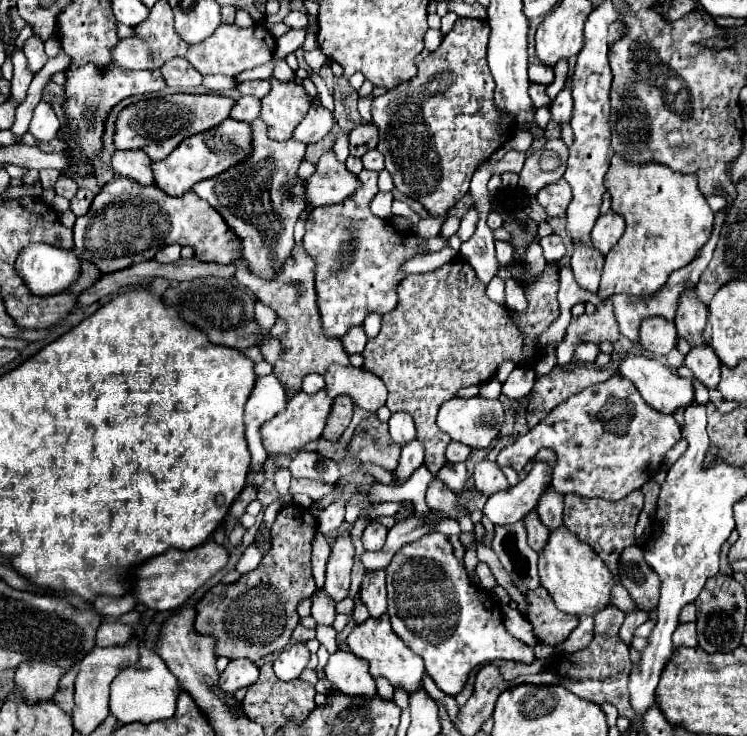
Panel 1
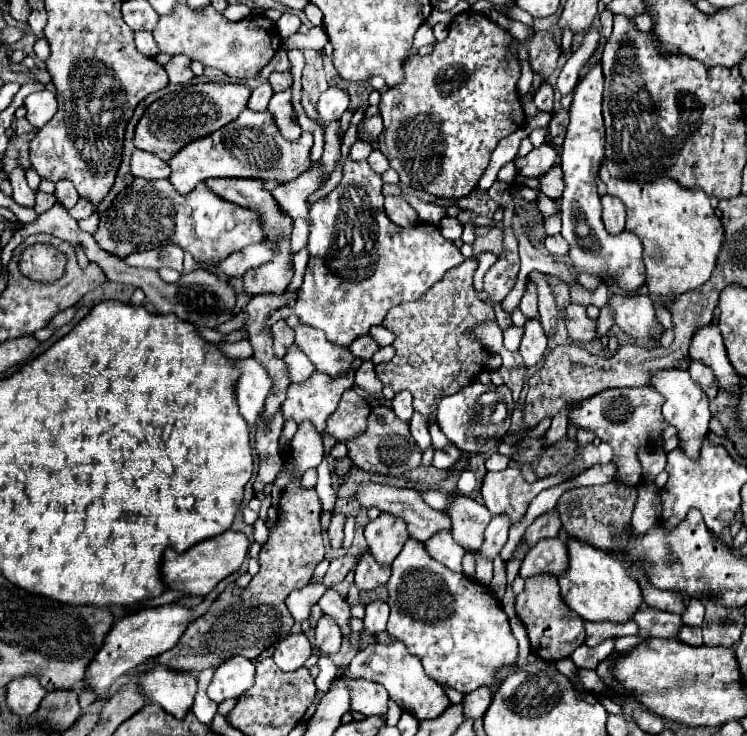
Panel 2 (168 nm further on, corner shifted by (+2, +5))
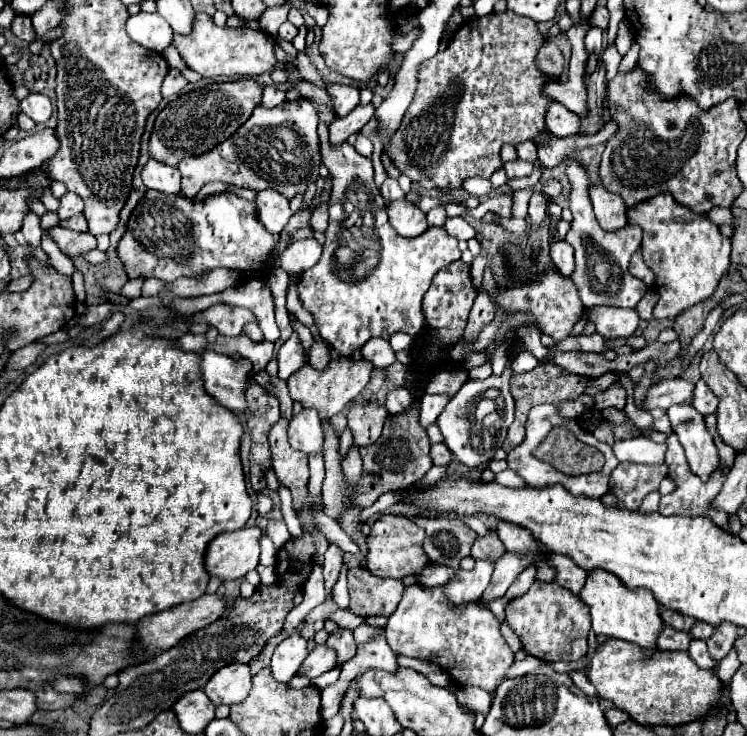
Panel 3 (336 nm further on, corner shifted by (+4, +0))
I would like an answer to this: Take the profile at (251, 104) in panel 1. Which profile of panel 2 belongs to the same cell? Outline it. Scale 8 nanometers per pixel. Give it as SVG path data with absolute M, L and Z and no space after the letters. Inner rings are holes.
M269 82L257 86L257 88L251 92L249 108L251 108L251 110L257 110L257 112L267 110L267 104L269 104L271 96L273 96L273 88L269 88Z

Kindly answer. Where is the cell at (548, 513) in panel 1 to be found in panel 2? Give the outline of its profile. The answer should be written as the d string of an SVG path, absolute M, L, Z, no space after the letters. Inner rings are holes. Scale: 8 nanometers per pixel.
M551 510L551 512L545 512L541 514L523 534L523 542L519 542L517 546L523 544L525 552L529 552L529 548L533 548L533 544L537 544L537 540L543 540L543 538L555 538L561 530L561 520L559 520L559 514L557 510Z

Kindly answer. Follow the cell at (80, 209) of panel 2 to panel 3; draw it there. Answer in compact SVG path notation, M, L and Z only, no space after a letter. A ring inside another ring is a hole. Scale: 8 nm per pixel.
M79 213L79 217L65 219L65 221L61 221L59 225L67 227L67 229L73 229L73 231L87 231L87 219L85 219L83 213Z

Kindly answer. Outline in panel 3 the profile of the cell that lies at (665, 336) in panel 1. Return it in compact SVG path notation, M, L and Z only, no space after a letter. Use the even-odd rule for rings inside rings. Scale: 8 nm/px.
M593 307L583 313L585 319L593 319L597 325L597 333L609 339L629 337L637 331L639 315L635 309L621 309L621 307Z

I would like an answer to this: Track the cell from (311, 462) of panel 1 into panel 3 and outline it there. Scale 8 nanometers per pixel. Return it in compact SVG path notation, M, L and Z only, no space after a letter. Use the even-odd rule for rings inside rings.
M303 409L289 423L289 443L293 449L315 455L323 451L323 425L315 409Z

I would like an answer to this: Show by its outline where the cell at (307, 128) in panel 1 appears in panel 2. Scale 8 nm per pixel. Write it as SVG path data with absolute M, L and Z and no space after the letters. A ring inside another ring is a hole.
M331 86L327 92L323 92L317 102L317 112L325 124L339 120L347 108L349 108L349 92L337 86Z

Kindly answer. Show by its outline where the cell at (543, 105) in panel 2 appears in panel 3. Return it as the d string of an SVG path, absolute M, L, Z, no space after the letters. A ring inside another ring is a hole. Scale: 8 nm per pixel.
M553 101L547 107L547 129L557 137L569 137L579 131L579 117L565 105Z

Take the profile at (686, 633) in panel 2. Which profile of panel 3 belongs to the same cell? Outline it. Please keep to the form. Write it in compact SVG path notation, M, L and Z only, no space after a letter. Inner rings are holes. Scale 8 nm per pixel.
M691 639L689 655L691 655L691 659L693 659L695 663L699 663L699 667L703 667L703 669L715 669L715 665L717 665L717 663L709 657L707 645L705 645L705 641L701 641L701 639Z

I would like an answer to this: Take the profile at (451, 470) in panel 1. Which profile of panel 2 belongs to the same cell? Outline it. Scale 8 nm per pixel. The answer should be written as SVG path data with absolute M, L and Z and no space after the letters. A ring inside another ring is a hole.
M447 446L443 450L435 450L433 466L437 466L437 468L451 468L459 456L461 456L461 450L455 448L455 446Z

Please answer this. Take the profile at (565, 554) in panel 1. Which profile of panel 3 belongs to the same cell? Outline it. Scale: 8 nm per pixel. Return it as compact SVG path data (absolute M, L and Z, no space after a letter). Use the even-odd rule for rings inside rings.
M591 569L579 593L579 599L591 609L595 635L605 635L609 639L623 639L623 641L641 645L641 649L647 655L651 655L657 649L655 639L663 627L663 621L659 617L659 603L647 589L639 589L639 587L629 589L613 573L603 571L603 569Z

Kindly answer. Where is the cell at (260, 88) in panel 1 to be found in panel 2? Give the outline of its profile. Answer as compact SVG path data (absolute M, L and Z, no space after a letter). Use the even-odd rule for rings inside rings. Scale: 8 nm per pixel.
M273 72L271 78L269 78L271 86L273 86L273 92L281 92L281 90L287 90L293 86L293 74L291 72Z

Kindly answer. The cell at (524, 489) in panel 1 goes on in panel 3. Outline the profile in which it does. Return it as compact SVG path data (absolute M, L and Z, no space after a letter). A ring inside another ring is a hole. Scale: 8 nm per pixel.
M475 559L475 569L463 571L459 569L451 581L445 585L447 599L451 603L463 603L463 601L477 601L483 591L487 589L493 573L491 559Z

